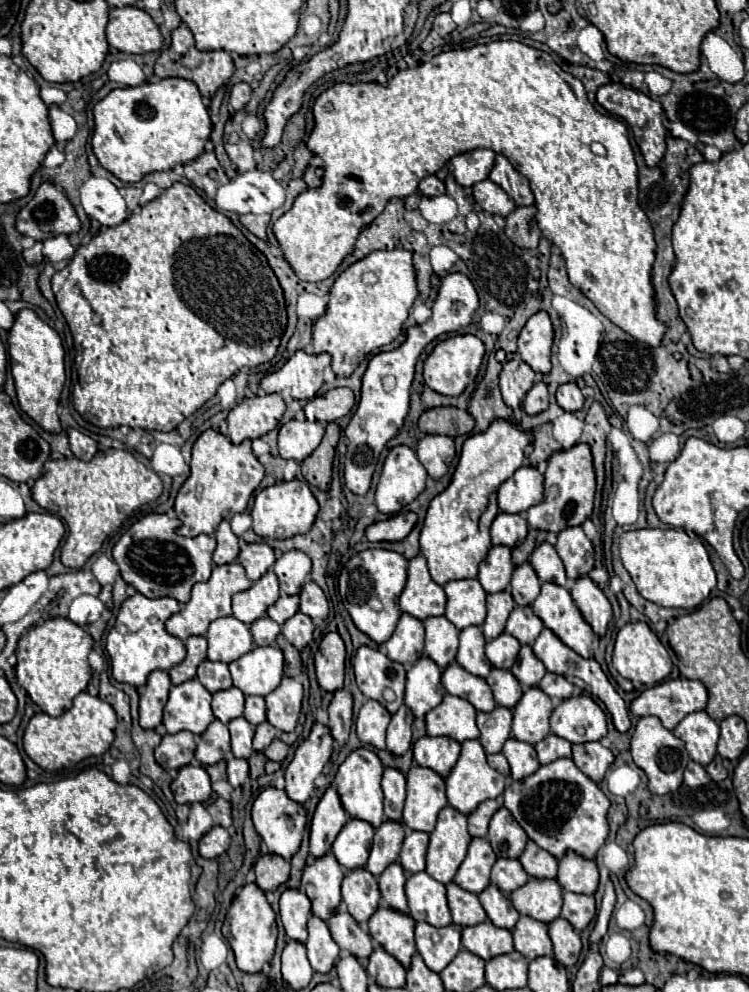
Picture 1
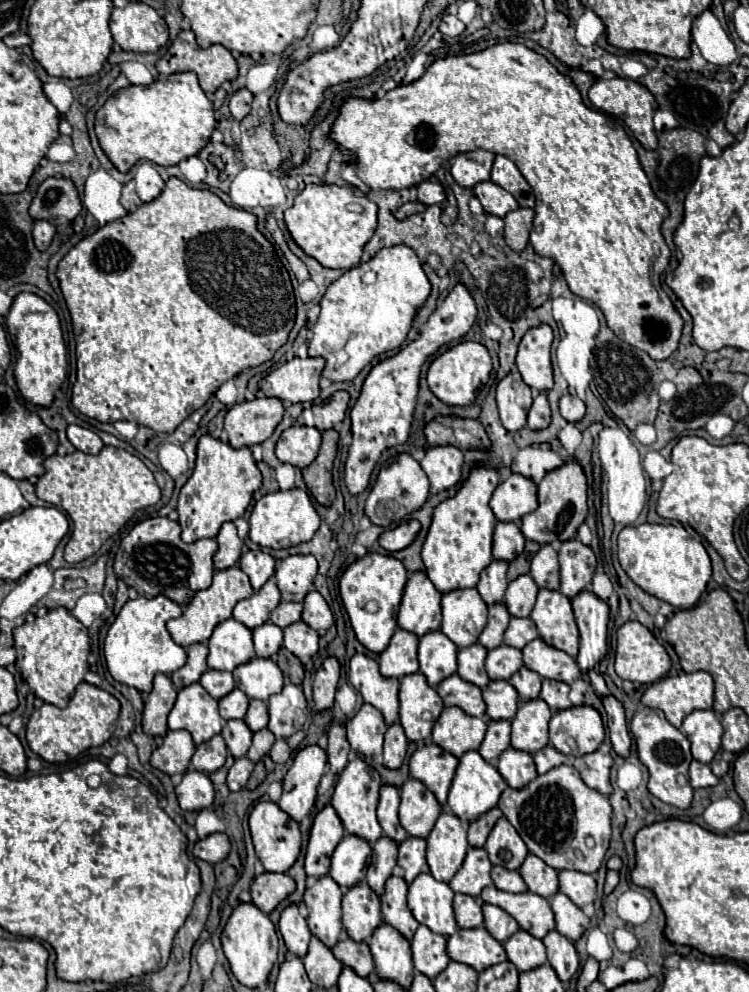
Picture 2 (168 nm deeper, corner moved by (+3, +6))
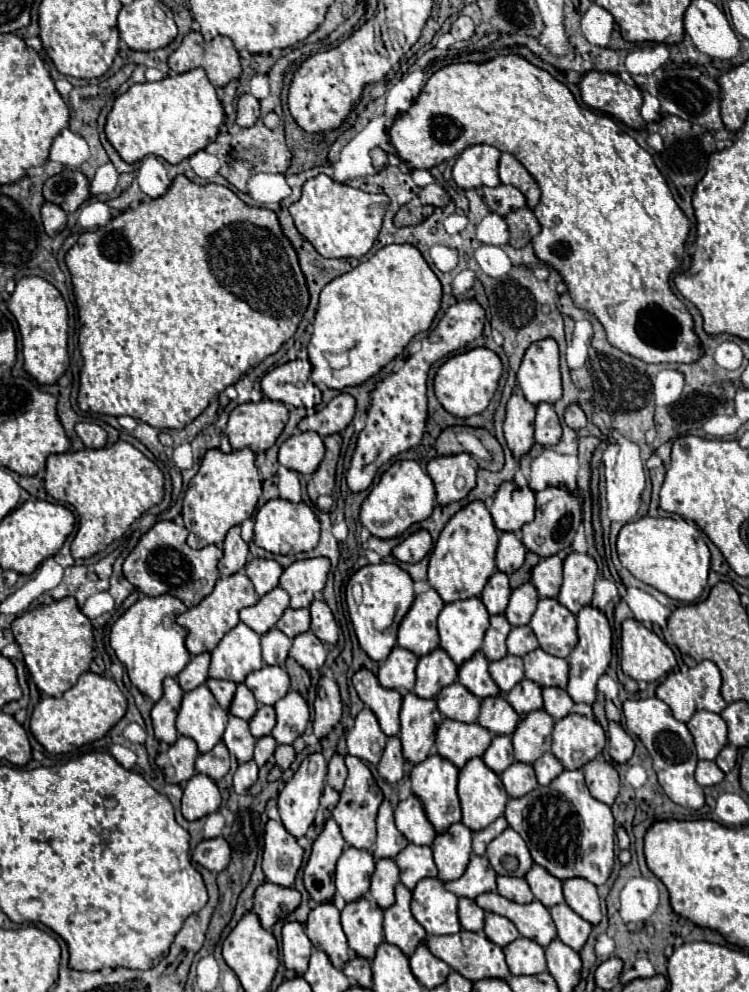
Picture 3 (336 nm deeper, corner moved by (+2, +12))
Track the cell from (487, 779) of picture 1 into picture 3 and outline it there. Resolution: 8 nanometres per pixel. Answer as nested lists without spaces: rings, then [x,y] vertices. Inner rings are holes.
[[[471,758],[463,770],[459,770],[459,784],[457,784],[457,796],[463,810],[463,824],[471,830],[481,830],[487,824],[491,824],[495,818],[499,818],[505,810],[507,792],[503,790],[501,776],[495,774],[481,758]]]

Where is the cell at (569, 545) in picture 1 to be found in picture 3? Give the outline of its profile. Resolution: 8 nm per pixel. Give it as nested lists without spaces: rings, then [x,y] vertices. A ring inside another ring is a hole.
[[[571,552],[563,562],[563,586],[557,600],[577,614],[591,602],[593,582],[597,576],[597,564],[589,554]]]

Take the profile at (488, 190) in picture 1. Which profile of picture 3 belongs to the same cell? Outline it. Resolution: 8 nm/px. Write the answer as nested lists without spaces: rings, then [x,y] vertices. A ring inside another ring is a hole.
[[[499,184],[495,188],[483,186],[481,194],[483,194],[487,206],[493,212],[497,212],[499,216],[507,216],[511,210],[525,206],[525,196],[515,186],[507,186],[507,184]]]

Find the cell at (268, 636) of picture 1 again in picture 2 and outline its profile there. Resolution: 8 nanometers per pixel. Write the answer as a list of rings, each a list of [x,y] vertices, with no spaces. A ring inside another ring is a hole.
[[[262,624],[252,630],[254,634],[254,644],[256,644],[256,654],[260,658],[274,658],[278,650],[282,648],[282,630],[276,624]]]

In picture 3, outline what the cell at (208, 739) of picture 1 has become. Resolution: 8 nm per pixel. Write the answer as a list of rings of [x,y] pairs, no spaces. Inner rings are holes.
[[[219,742],[219,744],[215,744],[215,748],[211,752],[199,754],[195,768],[197,768],[197,772],[207,774],[213,780],[219,780],[229,772],[229,764],[231,764],[229,750],[227,750],[227,746],[223,746],[223,742]]]

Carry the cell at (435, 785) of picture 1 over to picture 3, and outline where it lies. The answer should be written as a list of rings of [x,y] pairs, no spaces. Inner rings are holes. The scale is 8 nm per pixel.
[[[409,794],[395,808],[395,824],[405,834],[405,838],[413,844],[431,846],[435,838],[435,828],[431,826],[421,800],[415,794]]]

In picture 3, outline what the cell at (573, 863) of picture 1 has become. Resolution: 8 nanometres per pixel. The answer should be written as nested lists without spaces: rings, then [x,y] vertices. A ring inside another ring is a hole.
[[[567,878],[563,882],[563,894],[565,902],[587,922],[597,924],[601,920],[601,910],[599,910],[599,896],[597,896],[597,886],[587,882],[585,878]]]

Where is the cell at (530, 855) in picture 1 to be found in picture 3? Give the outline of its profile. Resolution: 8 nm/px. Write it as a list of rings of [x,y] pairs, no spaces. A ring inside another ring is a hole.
[[[531,866],[531,870],[525,876],[527,884],[531,886],[531,892],[535,894],[535,898],[539,902],[543,902],[547,908],[563,902],[563,882],[559,878],[555,878],[553,874],[547,874],[547,870],[543,870],[543,866]]]

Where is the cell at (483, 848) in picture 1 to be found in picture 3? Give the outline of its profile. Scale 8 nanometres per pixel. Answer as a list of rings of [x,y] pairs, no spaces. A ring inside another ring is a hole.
[[[473,854],[463,876],[457,880],[445,882],[445,888],[457,896],[477,898],[483,892],[495,890],[495,878],[497,878],[497,874],[495,874],[495,870],[491,870],[491,864],[487,862],[487,858]]]

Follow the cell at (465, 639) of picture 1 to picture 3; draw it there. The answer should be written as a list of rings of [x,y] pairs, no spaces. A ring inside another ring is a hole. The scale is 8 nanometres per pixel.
[[[481,650],[479,654],[475,654],[475,658],[471,658],[471,662],[463,662],[463,666],[459,666],[459,682],[481,700],[487,696],[499,694],[499,688],[489,676],[487,666],[489,666],[489,660],[483,658]]]

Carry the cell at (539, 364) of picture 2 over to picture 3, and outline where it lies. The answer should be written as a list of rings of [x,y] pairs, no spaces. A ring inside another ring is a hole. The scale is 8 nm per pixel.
[[[541,338],[527,348],[517,370],[517,382],[531,404],[553,404],[561,398],[559,348],[553,338]]]

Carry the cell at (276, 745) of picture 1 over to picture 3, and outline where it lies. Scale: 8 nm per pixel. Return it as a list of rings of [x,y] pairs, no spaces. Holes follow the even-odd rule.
[[[277,746],[277,748],[275,748],[275,762],[277,762],[283,770],[287,770],[293,760],[295,760],[295,750],[293,750],[293,746]]]

